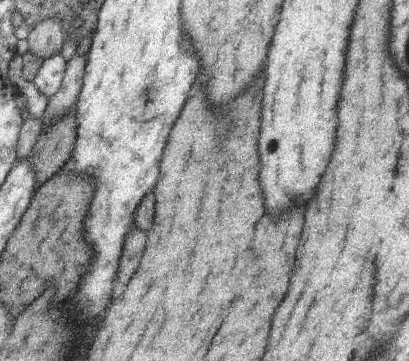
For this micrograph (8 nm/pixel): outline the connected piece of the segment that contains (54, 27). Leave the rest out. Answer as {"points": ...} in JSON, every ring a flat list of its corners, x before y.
{"points":[[49,18,40,23,27,39,30,44,29,50,47,61,63,51,68,35,58,18]]}

